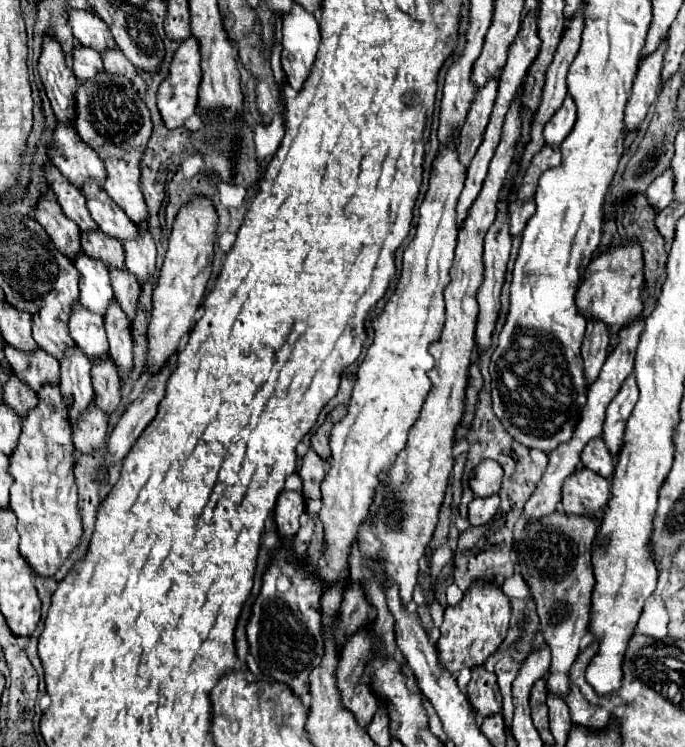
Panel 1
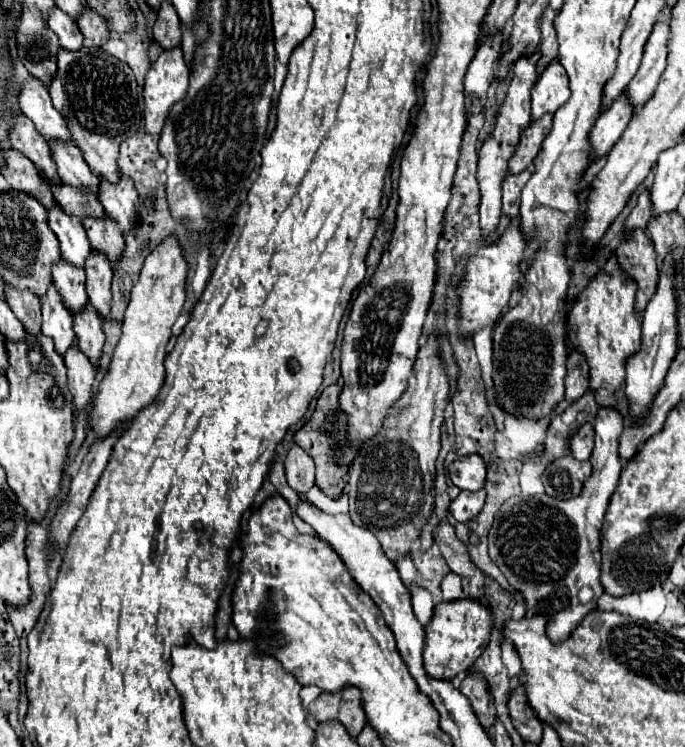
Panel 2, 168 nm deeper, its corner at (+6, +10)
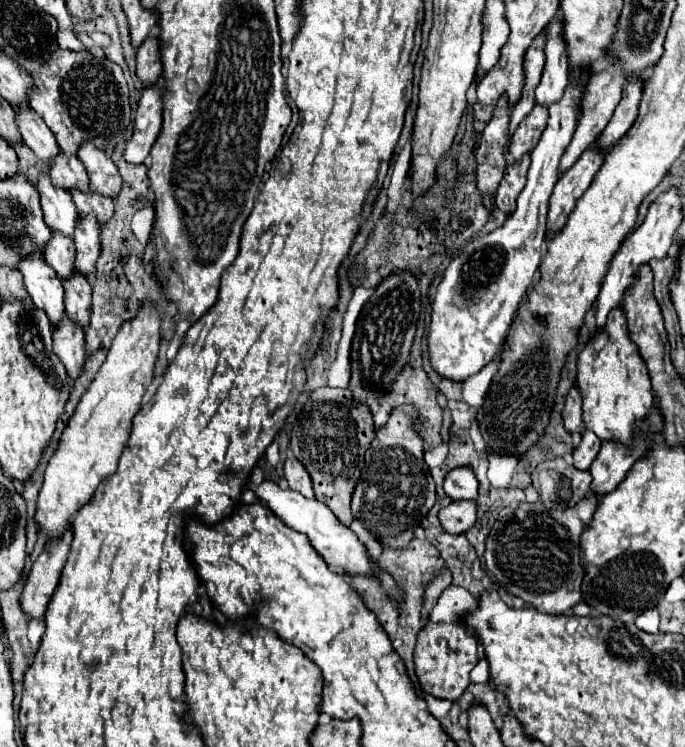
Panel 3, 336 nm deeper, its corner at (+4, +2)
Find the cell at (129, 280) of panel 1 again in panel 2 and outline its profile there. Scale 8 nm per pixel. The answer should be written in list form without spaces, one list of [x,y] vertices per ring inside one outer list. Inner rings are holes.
[[[105,216],[105,220],[83,220],[83,226],[87,230],[89,242],[95,250],[103,252],[111,264],[117,264],[125,244],[123,244],[123,234],[117,228],[117,224],[113,224],[113,220],[109,220],[109,216]]]

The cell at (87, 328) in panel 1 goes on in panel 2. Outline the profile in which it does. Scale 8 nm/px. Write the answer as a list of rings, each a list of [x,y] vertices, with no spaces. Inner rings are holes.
[[[61,258],[57,264],[53,264],[53,282],[71,312],[81,312],[89,302],[83,268],[73,268],[73,264]]]

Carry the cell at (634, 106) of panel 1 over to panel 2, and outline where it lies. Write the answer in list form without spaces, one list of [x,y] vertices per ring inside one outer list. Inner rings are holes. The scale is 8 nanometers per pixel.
[[[621,94],[613,102],[613,106],[597,118],[593,132],[589,132],[589,144],[593,144],[593,162],[603,158],[611,150],[611,146],[621,138],[631,116],[633,116],[633,108],[625,100],[625,94]]]

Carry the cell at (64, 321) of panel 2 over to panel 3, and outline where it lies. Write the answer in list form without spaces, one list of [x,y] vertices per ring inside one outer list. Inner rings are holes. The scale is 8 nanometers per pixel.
[[[29,256],[19,264],[19,272],[23,274],[33,304],[49,316],[53,326],[59,326],[65,316],[65,290],[61,280],[55,276],[55,270],[45,264],[43,256]]]

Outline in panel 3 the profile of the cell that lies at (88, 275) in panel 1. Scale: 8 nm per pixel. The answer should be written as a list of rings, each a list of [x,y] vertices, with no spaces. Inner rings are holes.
[[[41,176],[37,190],[41,194],[41,206],[45,214],[45,224],[53,232],[61,232],[69,238],[73,238],[75,228],[77,228],[77,208],[71,200],[69,192],[63,192],[63,188],[55,188],[51,184],[49,176]]]

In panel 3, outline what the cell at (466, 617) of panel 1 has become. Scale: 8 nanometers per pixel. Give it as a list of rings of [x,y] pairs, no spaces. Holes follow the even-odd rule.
[[[427,622],[417,638],[415,648],[415,672],[421,682],[421,688],[437,698],[457,700],[469,686],[469,672],[479,662],[479,640],[473,632],[467,630],[463,622],[453,624],[435,624]]]

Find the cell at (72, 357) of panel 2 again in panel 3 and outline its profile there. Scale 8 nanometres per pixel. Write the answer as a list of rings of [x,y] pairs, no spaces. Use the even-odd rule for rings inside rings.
[[[63,318],[63,324],[53,330],[53,350],[57,358],[63,362],[71,380],[77,380],[85,366],[85,334],[83,330],[69,320]]]

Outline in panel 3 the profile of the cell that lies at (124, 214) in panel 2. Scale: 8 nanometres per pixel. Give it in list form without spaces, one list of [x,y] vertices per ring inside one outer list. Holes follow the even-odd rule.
[[[83,144],[79,150],[79,160],[85,164],[87,174],[91,178],[91,190],[117,200],[121,192],[121,174],[111,158],[105,152],[97,150],[93,144]]]

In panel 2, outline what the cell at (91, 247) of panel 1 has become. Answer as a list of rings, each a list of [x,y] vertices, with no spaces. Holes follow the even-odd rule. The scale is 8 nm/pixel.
[[[65,184],[53,188],[53,198],[69,216],[77,218],[103,218],[105,210],[97,196],[85,196],[85,192],[77,192],[77,188],[69,188]]]

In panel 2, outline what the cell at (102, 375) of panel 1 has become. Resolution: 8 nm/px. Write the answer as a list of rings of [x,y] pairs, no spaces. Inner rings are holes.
[[[91,304],[85,308],[85,312],[81,312],[81,316],[73,316],[73,332],[77,336],[79,348],[95,364],[101,356],[105,334],[101,330],[101,316],[97,316],[97,310]]]

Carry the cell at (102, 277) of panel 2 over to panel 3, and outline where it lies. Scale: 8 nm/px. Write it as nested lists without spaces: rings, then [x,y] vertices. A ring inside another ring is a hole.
[[[89,216],[87,220],[79,218],[79,230],[75,232],[75,248],[77,248],[77,260],[75,268],[85,278],[97,274],[97,260],[101,256],[101,240],[99,240],[99,224],[95,224],[95,216]]]

